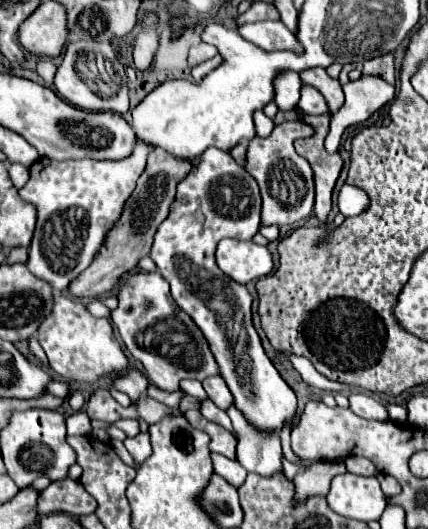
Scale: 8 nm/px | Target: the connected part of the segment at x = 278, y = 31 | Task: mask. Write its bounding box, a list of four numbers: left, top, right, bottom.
[238,21,300,51]

